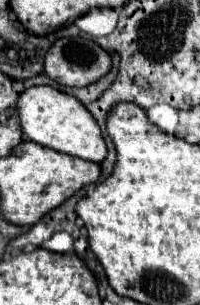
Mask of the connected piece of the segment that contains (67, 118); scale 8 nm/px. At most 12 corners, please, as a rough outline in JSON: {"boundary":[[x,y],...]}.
{"boundary":[[52,86],[20,94],[22,134],[102,162],[106,142],[90,110]]}

